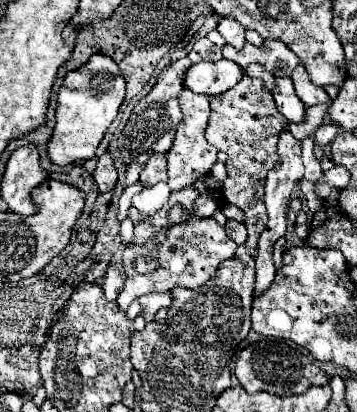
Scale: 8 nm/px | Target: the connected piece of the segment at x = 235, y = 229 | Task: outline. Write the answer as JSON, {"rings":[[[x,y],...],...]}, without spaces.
{"rings":[[[227,221],[225,231],[227,231],[227,235],[229,235],[237,245],[241,245],[241,243],[247,239],[247,229],[245,229],[245,225],[239,223],[239,221]]]}

